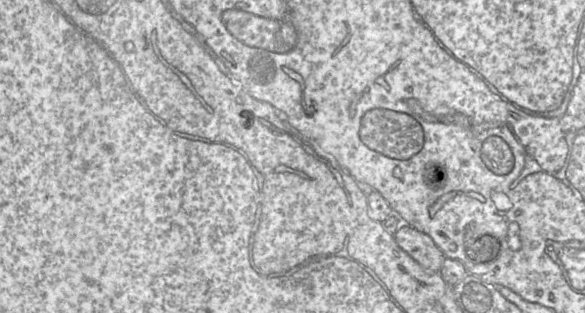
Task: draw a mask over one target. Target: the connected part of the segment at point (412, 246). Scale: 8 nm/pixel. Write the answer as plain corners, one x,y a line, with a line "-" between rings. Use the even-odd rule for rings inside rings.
402,223
393,237
398,246
425,270
440,272
445,255
429,235

